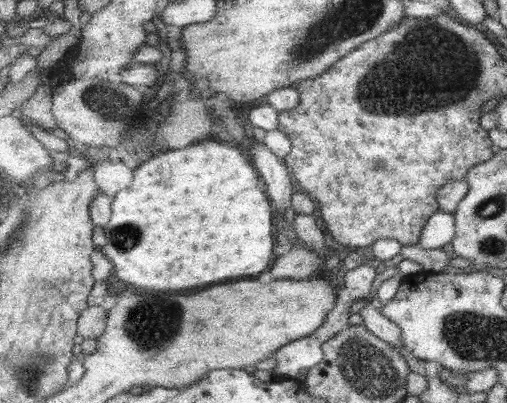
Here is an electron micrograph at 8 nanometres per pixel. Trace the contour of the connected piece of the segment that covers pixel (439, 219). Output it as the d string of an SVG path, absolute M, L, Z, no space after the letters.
M438 210L423 229L420 245L424 249L447 249L456 237L457 227L452 213Z

